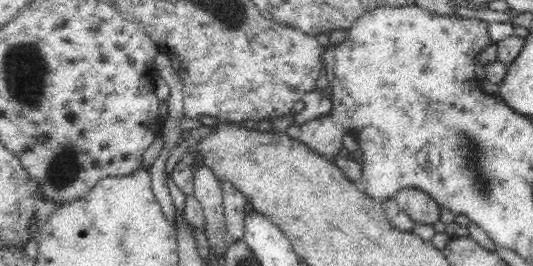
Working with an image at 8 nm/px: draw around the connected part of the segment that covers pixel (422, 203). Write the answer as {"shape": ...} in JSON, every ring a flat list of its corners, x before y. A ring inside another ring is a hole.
{"shape":[[405,187,397,191,393,198,416,224,434,224,439,219,440,205,422,189]]}

